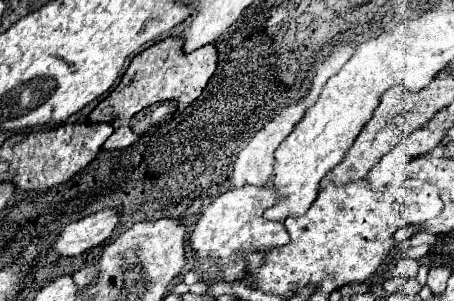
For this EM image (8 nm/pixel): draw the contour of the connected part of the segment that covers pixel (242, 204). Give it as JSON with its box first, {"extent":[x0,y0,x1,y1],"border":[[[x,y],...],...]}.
{"extent":[190,185,290,283],"border":[[[272,185],[254,187],[232,187],[226,193],[220,193],[200,215],[198,223],[194,225],[194,231],[190,235],[190,245],[194,251],[200,253],[200,257],[216,255],[222,259],[222,277],[228,283],[242,281],[244,279],[244,263],[240,263],[238,255],[234,255],[238,249],[254,251],[254,249],[272,249],[282,247],[290,241],[290,235],[282,221],[268,221],[262,217],[264,209],[272,207],[280,195],[274,191]]]}

